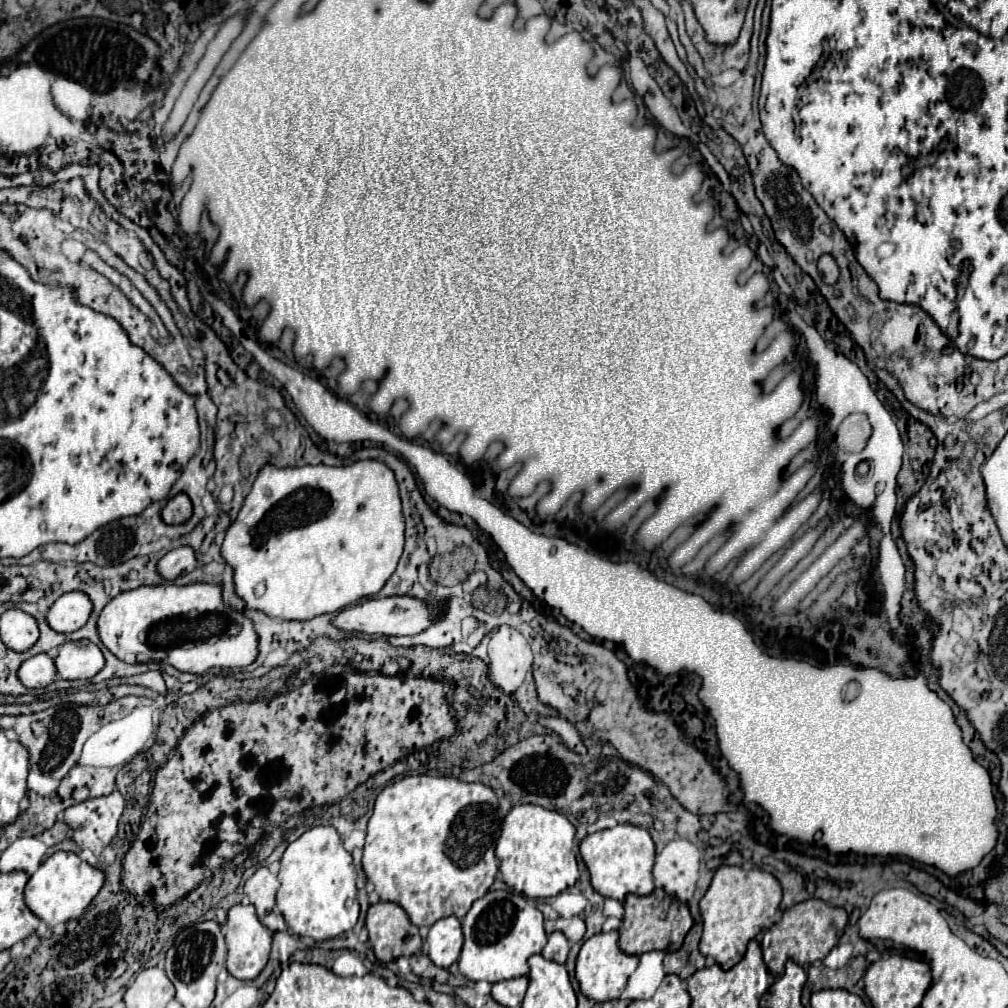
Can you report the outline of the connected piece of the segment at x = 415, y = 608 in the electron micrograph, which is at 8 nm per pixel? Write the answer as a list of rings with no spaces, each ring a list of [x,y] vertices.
[[[391,596],[391,598],[377,598],[377,600],[365,600],[357,606],[341,610],[331,624],[343,632],[361,632],[369,636],[411,636],[425,630],[431,622],[435,622],[437,616],[433,614],[433,606],[425,600],[409,598],[409,596]]]

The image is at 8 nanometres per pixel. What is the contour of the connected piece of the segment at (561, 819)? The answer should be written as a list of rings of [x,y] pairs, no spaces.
[[[535,804],[513,806],[501,823],[497,848],[503,882],[527,898],[551,898],[579,880],[575,826],[559,812]]]

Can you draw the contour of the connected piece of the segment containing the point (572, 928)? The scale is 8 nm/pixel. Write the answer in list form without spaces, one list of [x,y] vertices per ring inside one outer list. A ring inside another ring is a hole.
[[[575,916],[575,918],[557,918],[557,920],[547,920],[545,922],[545,932],[561,932],[569,942],[579,942],[585,934],[585,922]]]

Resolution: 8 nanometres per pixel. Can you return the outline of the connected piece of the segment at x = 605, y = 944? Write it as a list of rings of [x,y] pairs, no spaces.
[[[607,932],[607,934],[595,934],[589,940],[583,942],[579,956],[577,956],[577,966],[575,966],[575,978],[579,982],[581,994],[595,1002],[605,1002],[605,1000],[615,1000],[623,992],[627,978],[635,972],[639,964],[639,956],[629,956],[621,952],[619,948],[619,934]]]

